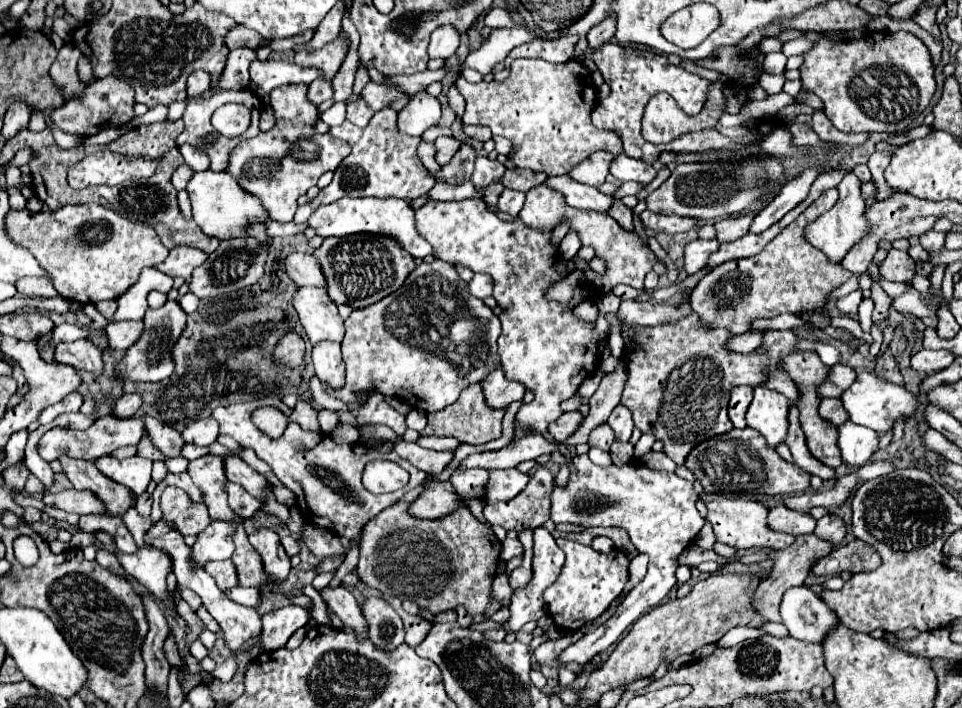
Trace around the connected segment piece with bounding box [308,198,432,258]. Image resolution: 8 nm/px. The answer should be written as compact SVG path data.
M340 198L338 202L320 206L312 218L308 220L310 226L320 236L348 236L356 232L368 232L368 234L384 234L392 236L406 248L414 258L426 258L432 254L430 244L418 234L416 222L414 222L414 210L406 200L400 198Z

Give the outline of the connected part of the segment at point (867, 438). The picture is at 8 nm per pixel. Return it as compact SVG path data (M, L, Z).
M846 420L838 426L838 448L846 466L860 468L878 450L878 434L866 426L858 426Z

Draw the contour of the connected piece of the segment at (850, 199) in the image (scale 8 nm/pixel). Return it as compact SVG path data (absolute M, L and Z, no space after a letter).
M848 172L840 184L838 184L838 192L840 192L840 198L838 202L834 204L832 210L828 210L826 214L822 214L822 218L818 218L816 222L812 222L808 228L806 228L806 240L820 248L832 262L842 262L842 258L846 256L846 252L854 246L854 242L868 232L868 222L864 218L864 210L866 210L866 204L860 196L860 180L856 178L854 172Z

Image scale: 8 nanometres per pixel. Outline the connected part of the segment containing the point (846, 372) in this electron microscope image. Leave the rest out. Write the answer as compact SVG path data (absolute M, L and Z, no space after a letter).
M834 364L828 368L828 376L824 378L824 382L818 384L820 386L818 394L838 398L846 388L850 388L854 378L856 378L854 368L850 368L846 364Z

